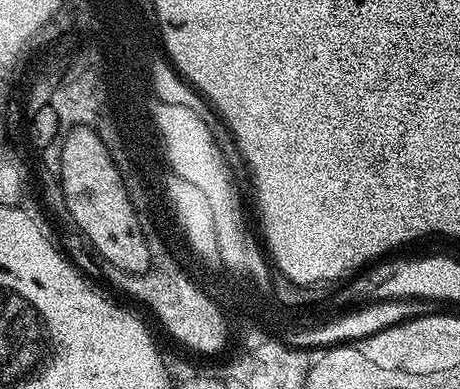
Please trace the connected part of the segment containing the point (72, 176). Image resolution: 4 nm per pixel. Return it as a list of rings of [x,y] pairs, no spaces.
[[[74,131],[65,148],[66,191],[60,198],[69,210],[78,232],[92,236],[98,247],[118,266],[128,267],[131,271],[141,270],[141,267],[145,267],[148,253],[147,240],[132,207],[124,179],[119,169],[114,170],[110,162],[112,157],[105,153],[97,135],[89,131]]]

